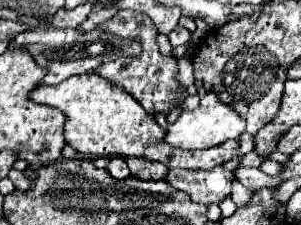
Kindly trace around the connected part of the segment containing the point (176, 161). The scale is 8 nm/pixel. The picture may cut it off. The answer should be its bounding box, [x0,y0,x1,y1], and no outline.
[28,73,240,169]

